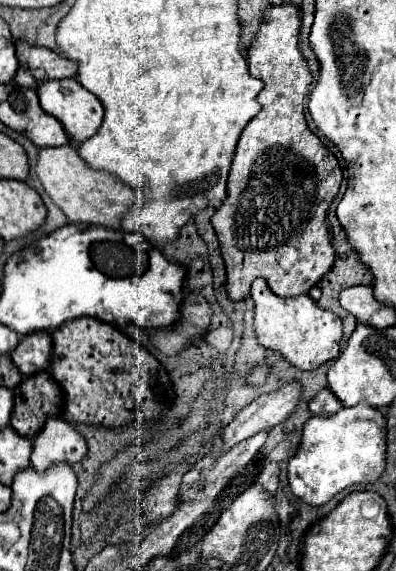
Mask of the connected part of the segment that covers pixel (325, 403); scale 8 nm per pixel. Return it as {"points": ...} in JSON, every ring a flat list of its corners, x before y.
{"points":[[321,389,313,401,309,401,309,411,311,413,337,413,343,405,337,401,337,397,329,389]]}

